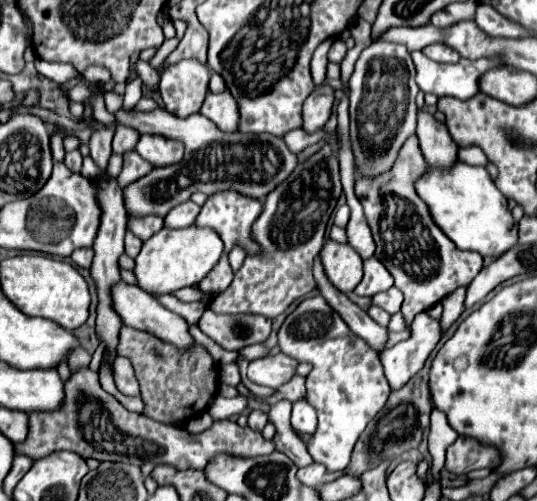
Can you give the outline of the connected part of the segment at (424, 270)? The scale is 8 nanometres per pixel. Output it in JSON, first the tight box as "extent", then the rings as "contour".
{"extent":[356,136,482,326],"contour":[[[410,136],[404,142],[404,148],[400,150],[400,156],[398,156],[396,164],[392,166],[392,170],[386,172],[384,176],[380,176],[380,180],[376,180],[376,184],[368,184],[368,180],[356,180],[356,196],[364,206],[364,216],[372,230],[372,238],[376,242],[374,256],[388,268],[388,272],[394,278],[394,286],[404,294],[400,312],[408,326],[412,324],[416,314],[428,310],[432,304],[440,302],[456,288],[468,286],[474,280],[474,276],[482,270],[482,256],[476,252],[462,252],[452,242],[448,242],[448,238],[440,232],[440,228],[436,228],[436,224],[432,224],[426,204],[416,196],[414,180],[416,180],[416,176],[422,176],[424,168],[426,168],[426,162],[420,152],[418,140],[416,140],[416,136]]]}

